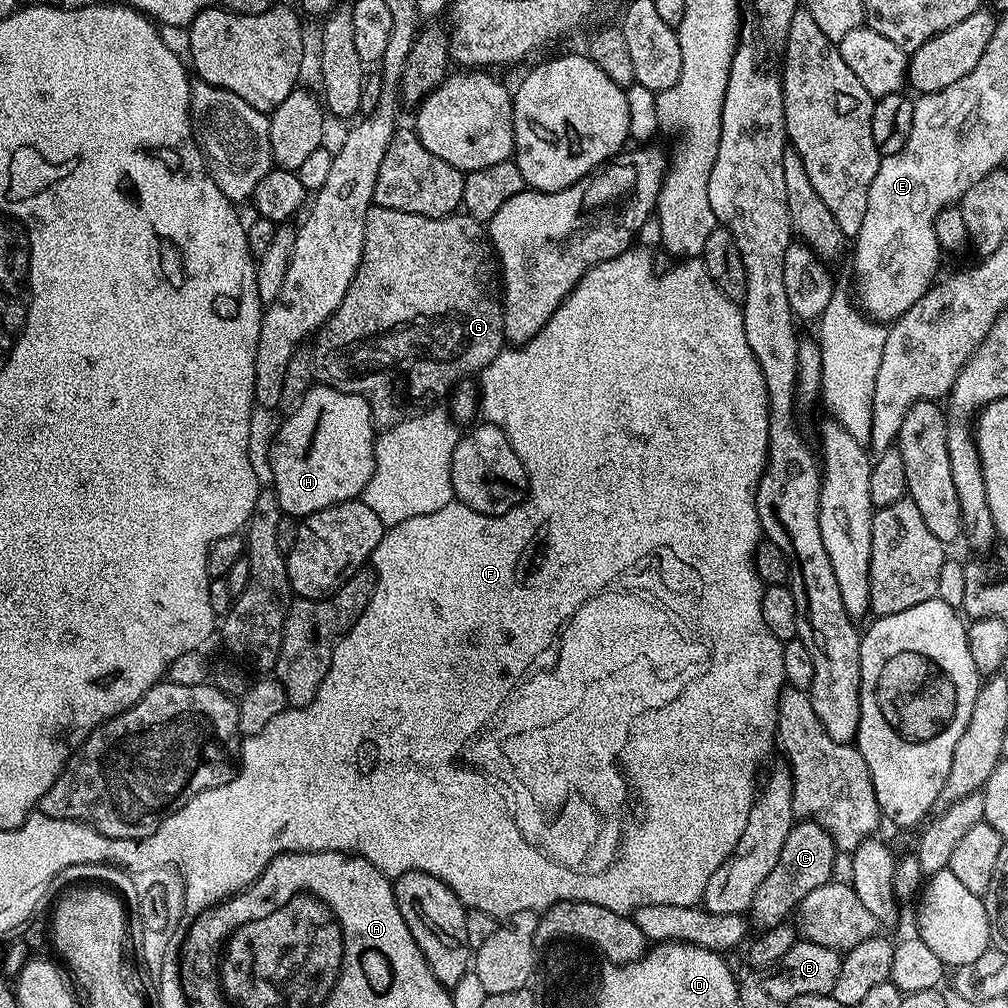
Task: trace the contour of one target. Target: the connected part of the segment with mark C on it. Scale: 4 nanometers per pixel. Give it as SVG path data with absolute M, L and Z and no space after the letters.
M814 820L793 823L790 834L786 834L782 854L778 854L778 863L754 893L754 902L750 909L751 923L755 927L757 924L757 929L760 930L775 928L783 923L793 913L800 900L810 894L810 890L818 890L818 886L833 879L836 856L838 857L836 843L822 825Z

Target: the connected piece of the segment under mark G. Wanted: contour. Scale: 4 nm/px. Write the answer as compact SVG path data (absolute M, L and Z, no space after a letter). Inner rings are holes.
M389 208L368 209L366 226L364 227L364 245L362 258L358 270L354 274L354 282L350 282L350 290L346 290L346 298L342 298L342 306L334 310L331 318L325 322L323 328L315 333L316 348L311 349L312 367L315 368L315 379L322 384L329 384L350 394L358 394L370 406L372 419L381 429L392 428L411 416L431 409L438 400L442 401L452 392L454 385L461 378L471 377L479 373L491 362L499 352L504 351L504 302L502 299L502 273L498 267L496 253L492 241L488 238L485 225L467 214L453 214L450 216L419 216L402 210Z

